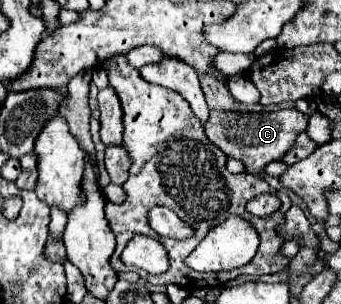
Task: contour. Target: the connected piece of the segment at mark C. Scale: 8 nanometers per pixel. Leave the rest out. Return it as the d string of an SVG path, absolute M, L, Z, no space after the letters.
M295 108L249 114L249 112L225 112L225 110L209 110L209 118L203 124L207 138L221 148L229 158L237 158L245 164L247 172L259 174L261 168L273 160L279 160L283 152L291 150L297 136L305 132L309 116L301 114Z

